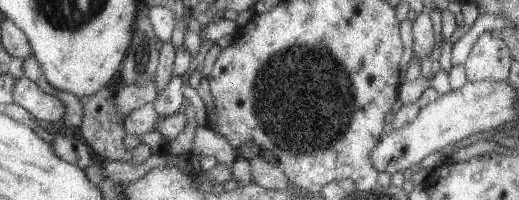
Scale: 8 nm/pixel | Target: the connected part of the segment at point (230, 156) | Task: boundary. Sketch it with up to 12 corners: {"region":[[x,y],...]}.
{"region":[[208,128],[195,131],[188,155],[230,166],[238,155]]}

